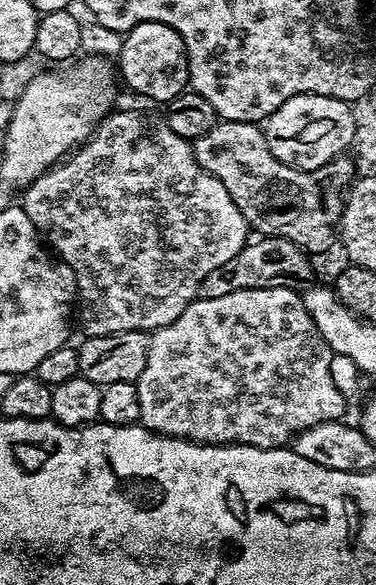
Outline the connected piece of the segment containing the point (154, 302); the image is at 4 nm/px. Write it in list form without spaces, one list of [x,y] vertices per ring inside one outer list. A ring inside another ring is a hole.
[[[116,110],[105,116],[104,121],[97,126],[85,144],[81,144],[63,162],[43,172],[34,183],[27,185],[23,192],[24,213],[30,218],[30,222],[34,222],[36,231],[46,241],[47,247],[68,264],[70,270],[74,270],[78,320],[80,316],[80,324],[85,328],[88,336],[109,336],[119,332],[151,334],[158,328],[170,326],[170,322],[174,322],[174,318],[178,318],[178,314],[182,314],[182,310],[186,310],[186,306],[190,306],[193,300],[197,299],[196,291],[202,278],[206,278],[210,270],[234,258],[234,254],[238,254],[238,250],[242,250],[250,240],[250,229],[246,218],[242,218],[242,210],[234,206],[234,198],[226,194],[226,186],[222,186],[218,178],[214,178],[209,172],[202,170],[202,166],[198,166],[196,155],[192,153],[192,144],[183,140],[178,134],[174,134],[174,130],[170,130],[170,126],[163,119],[155,120],[154,117],[143,116],[140,112]]]

